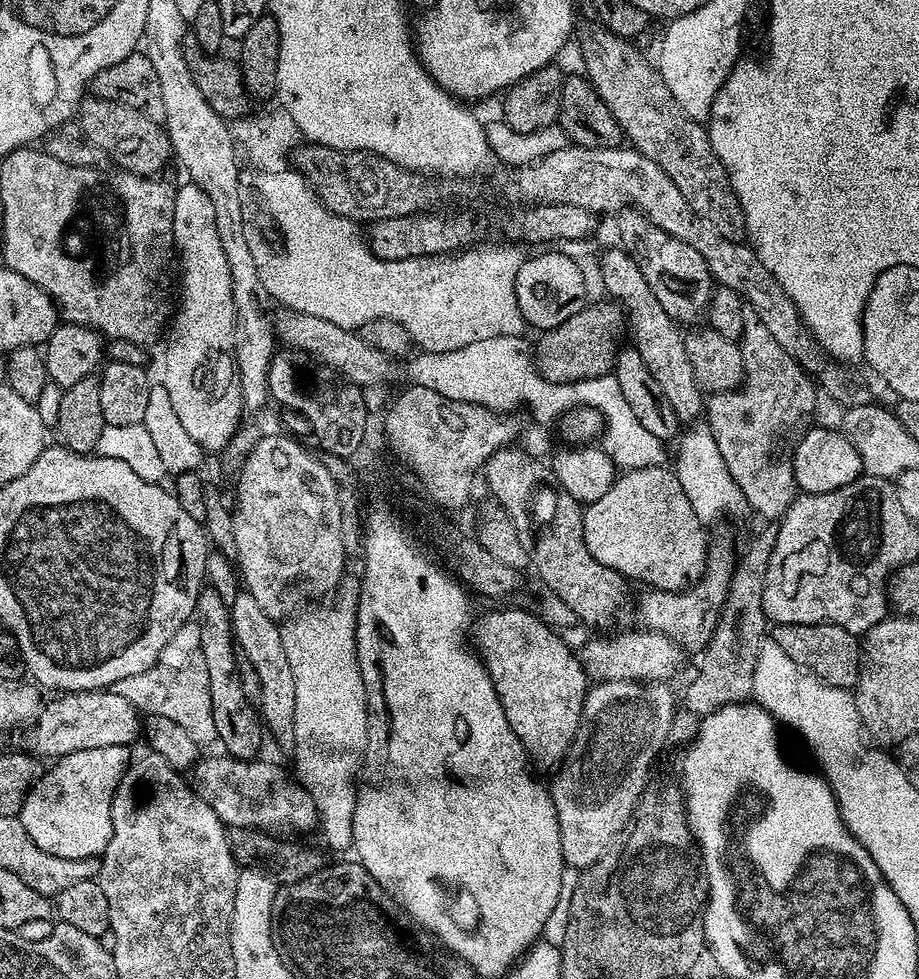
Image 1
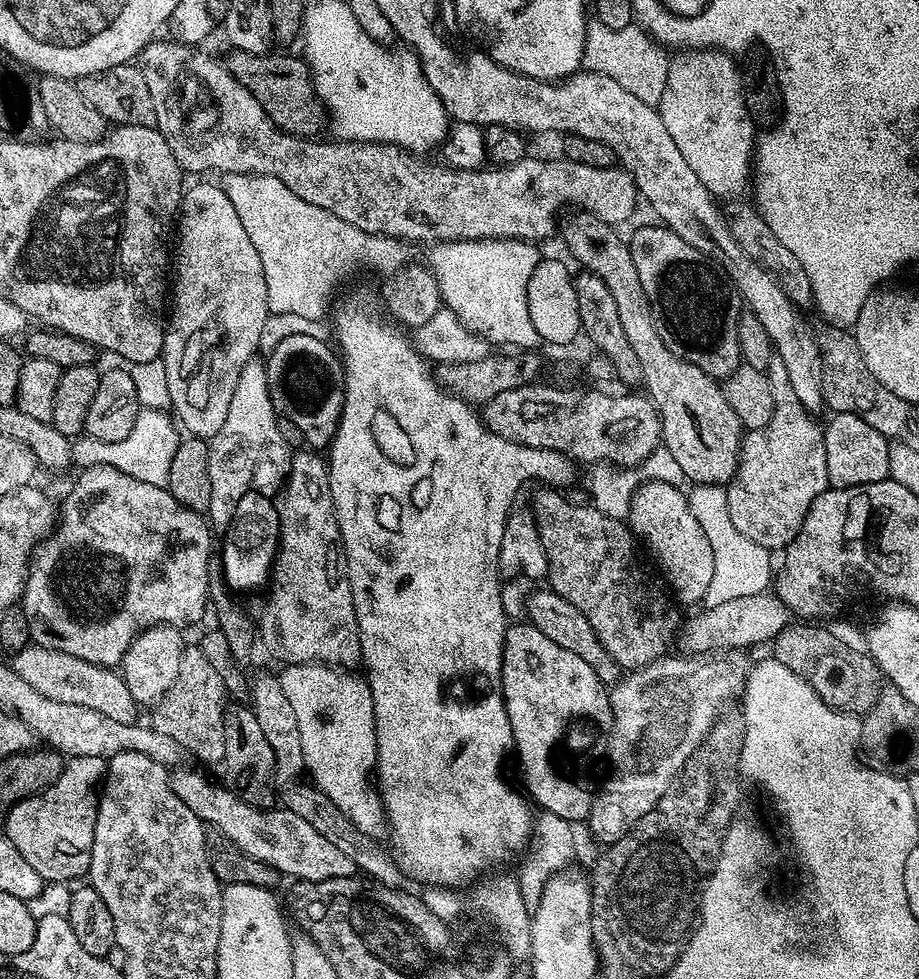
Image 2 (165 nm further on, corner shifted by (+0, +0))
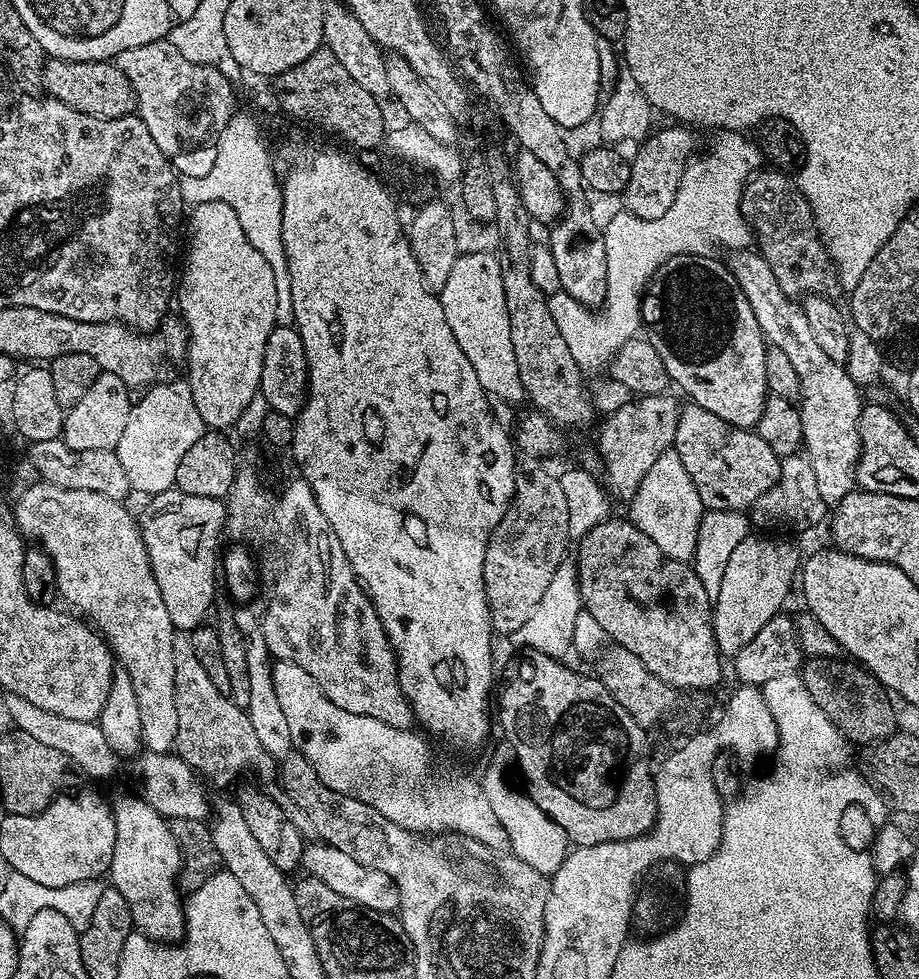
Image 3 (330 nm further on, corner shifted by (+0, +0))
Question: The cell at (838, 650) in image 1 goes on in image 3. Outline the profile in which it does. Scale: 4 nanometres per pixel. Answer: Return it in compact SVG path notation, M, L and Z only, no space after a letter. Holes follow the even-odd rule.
M813 656L802 664L806 690L825 712L826 718L853 746L867 746L897 731L896 711L889 690L865 667L848 658ZM860 744L860 745L859 745Z

